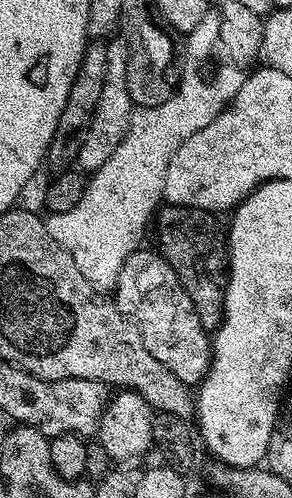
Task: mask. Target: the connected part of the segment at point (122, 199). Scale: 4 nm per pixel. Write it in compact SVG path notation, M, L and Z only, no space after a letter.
M225 64L213 78L203 73L192 74L182 70L175 94L157 106L133 109L126 136L114 156L102 164L102 168L91 171L87 179L82 200L70 208L70 212L48 214L46 225L50 236L78 264L78 272L94 289L112 292L116 289L118 272L122 264L135 250L141 249L144 233L149 233L150 223L159 211L164 197L166 168L174 149L168 146L168 130L191 132L206 128L227 108L233 96L242 88L246 77L239 65Z

